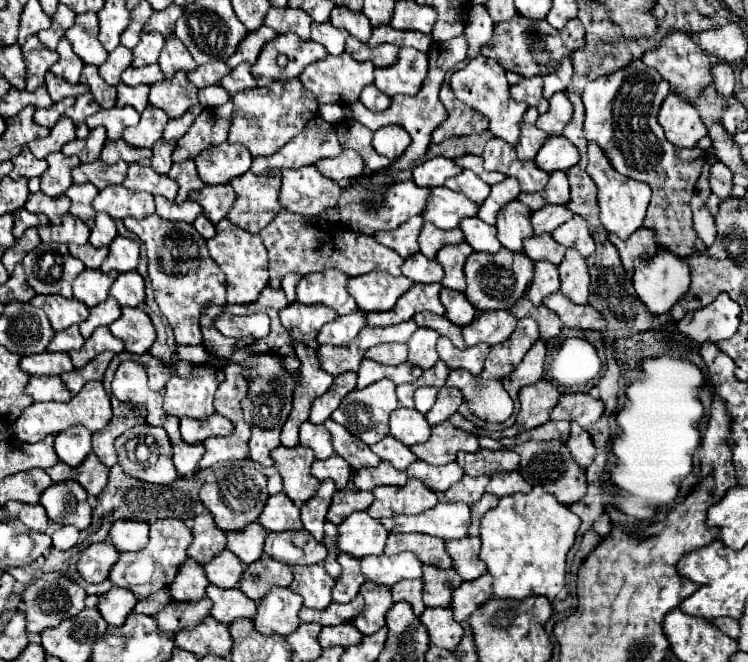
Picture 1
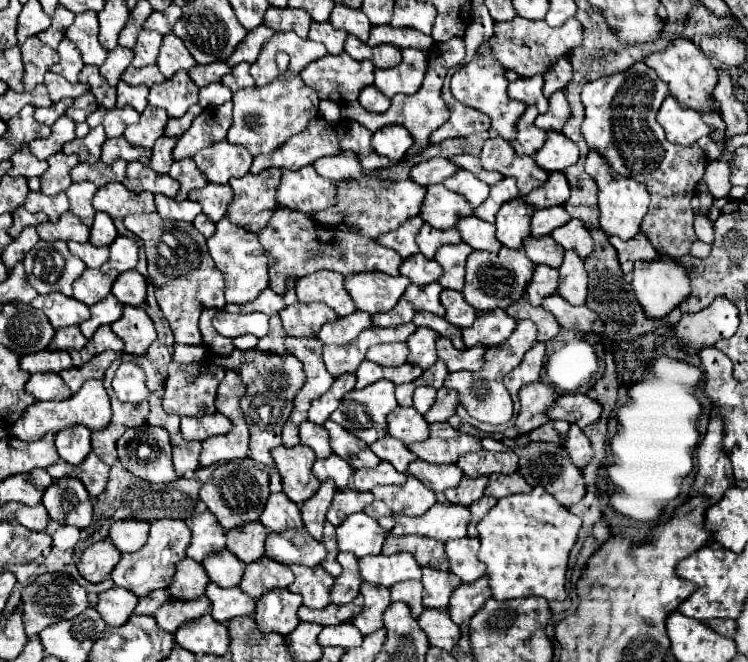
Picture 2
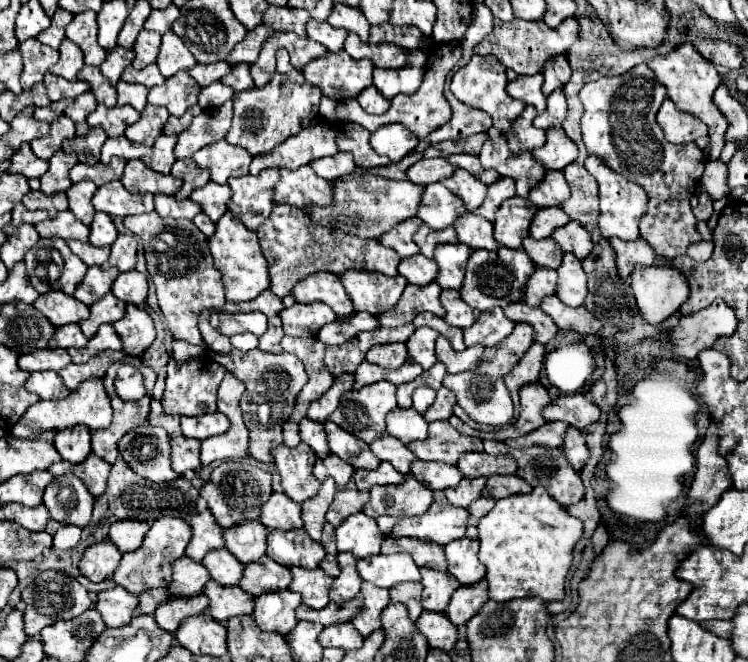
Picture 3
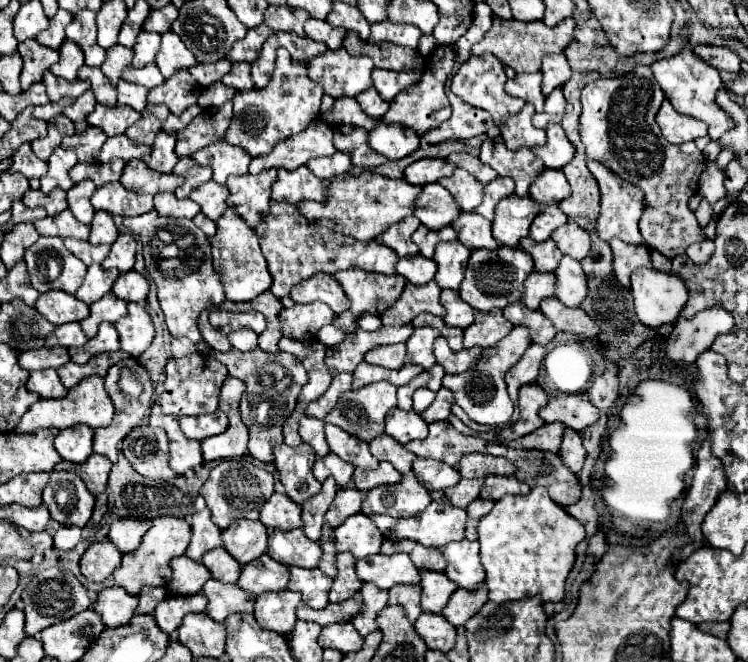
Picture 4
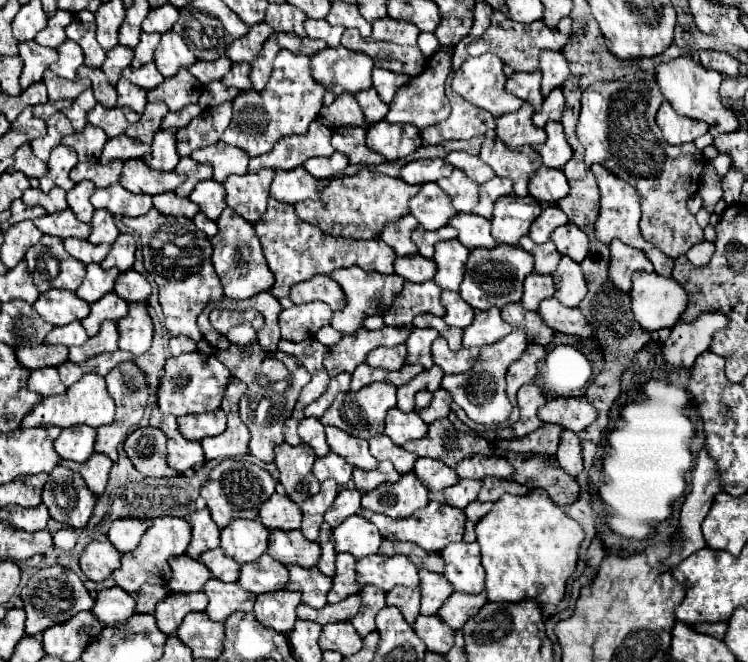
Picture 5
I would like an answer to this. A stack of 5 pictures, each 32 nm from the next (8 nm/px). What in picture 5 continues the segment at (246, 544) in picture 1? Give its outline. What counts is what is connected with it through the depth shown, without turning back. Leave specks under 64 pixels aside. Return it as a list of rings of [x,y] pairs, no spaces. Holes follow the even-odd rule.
[[[232,520],[228,528],[222,530],[220,548],[232,560],[246,564],[258,560],[268,546],[268,530],[260,520]]]

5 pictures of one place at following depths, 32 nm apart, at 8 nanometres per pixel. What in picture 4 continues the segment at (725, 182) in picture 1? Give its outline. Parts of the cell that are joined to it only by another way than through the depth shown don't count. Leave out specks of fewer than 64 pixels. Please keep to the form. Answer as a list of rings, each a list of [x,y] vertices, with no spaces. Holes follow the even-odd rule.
[[[714,162],[706,164],[706,170],[700,176],[700,196],[708,200],[710,206],[714,206],[720,198],[724,198],[726,188],[724,188],[724,174]]]

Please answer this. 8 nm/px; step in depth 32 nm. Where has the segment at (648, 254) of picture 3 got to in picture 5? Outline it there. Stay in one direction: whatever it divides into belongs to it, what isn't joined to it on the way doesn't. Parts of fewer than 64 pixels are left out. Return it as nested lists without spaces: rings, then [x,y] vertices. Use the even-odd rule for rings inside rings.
[[[620,240],[610,244],[610,268],[608,278],[620,292],[630,292],[630,276],[638,270],[652,272],[652,264],[642,250],[626,246]]]

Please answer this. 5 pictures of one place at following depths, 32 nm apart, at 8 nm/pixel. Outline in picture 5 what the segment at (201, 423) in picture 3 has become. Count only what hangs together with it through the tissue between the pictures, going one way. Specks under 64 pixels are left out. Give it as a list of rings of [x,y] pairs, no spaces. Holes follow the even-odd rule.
[[[210,412],[199,415],[184,415],[178,417],[180,434],[186,440],[202,440],[206,436],[218,436],[227,427],[227,417],[224,412]]]

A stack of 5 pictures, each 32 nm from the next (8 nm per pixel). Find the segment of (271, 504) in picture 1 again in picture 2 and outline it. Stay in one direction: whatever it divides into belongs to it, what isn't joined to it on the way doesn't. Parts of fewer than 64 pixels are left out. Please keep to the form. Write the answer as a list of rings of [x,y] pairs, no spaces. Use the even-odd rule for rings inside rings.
[[[284,492],[270,494],[268,502],[264,504],[260,522],[274,532],[284,532],[290,528],[302,528],[300,508]],[[296,522],[298,522],[298,526],[296,526]]]

